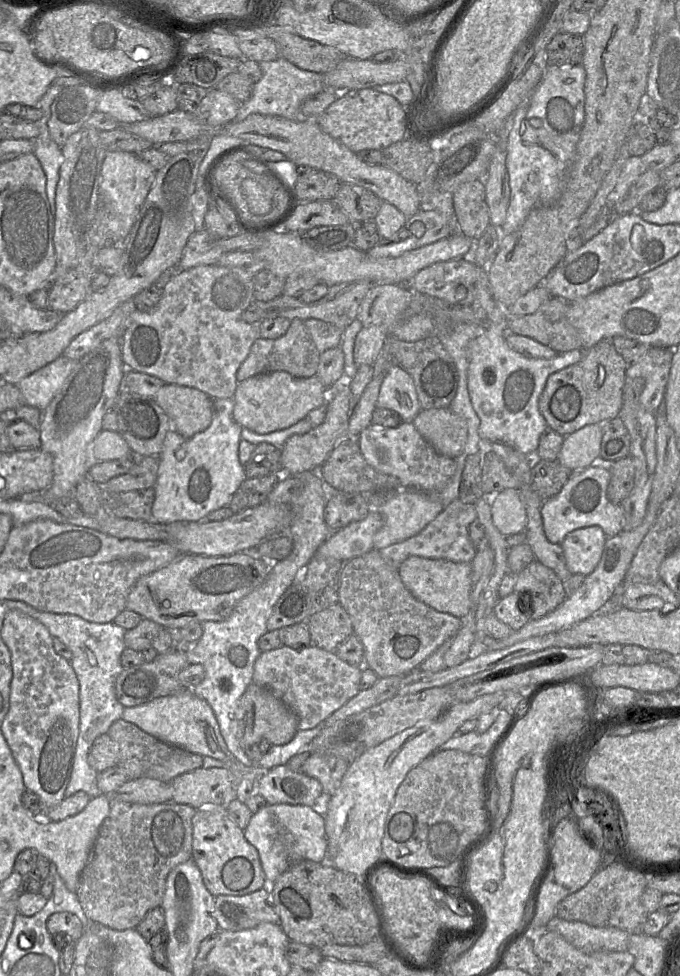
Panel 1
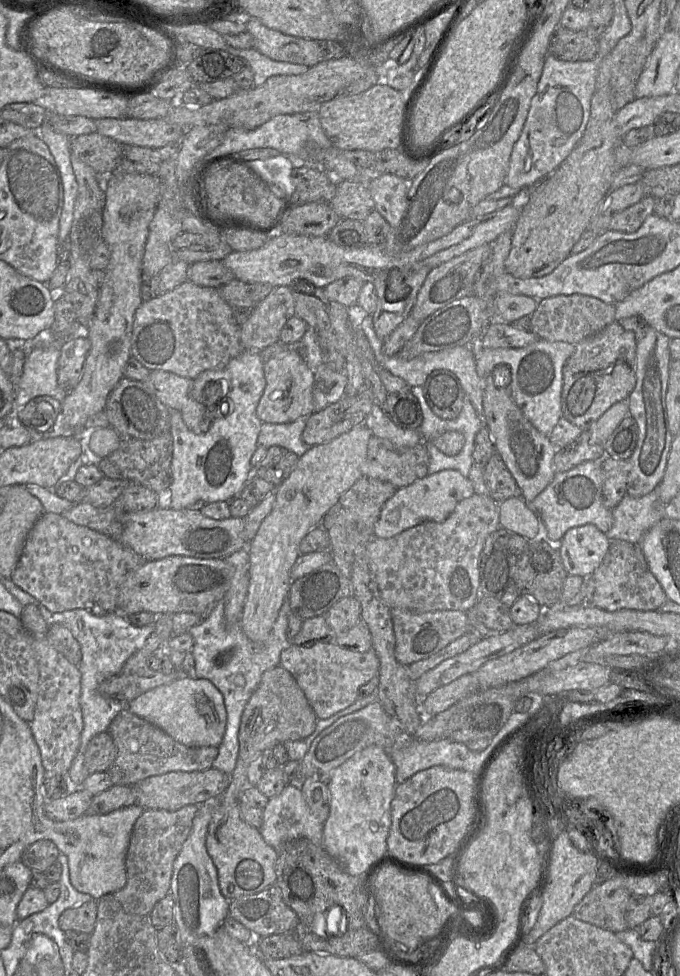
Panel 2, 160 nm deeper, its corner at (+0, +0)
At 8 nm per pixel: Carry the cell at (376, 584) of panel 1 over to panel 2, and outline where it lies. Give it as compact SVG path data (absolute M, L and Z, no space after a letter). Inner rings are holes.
M391 608L390 613L395 634L395 657L405 666L429 658L470 631L468 615L464 611L437 610L420 613L402 608Z

